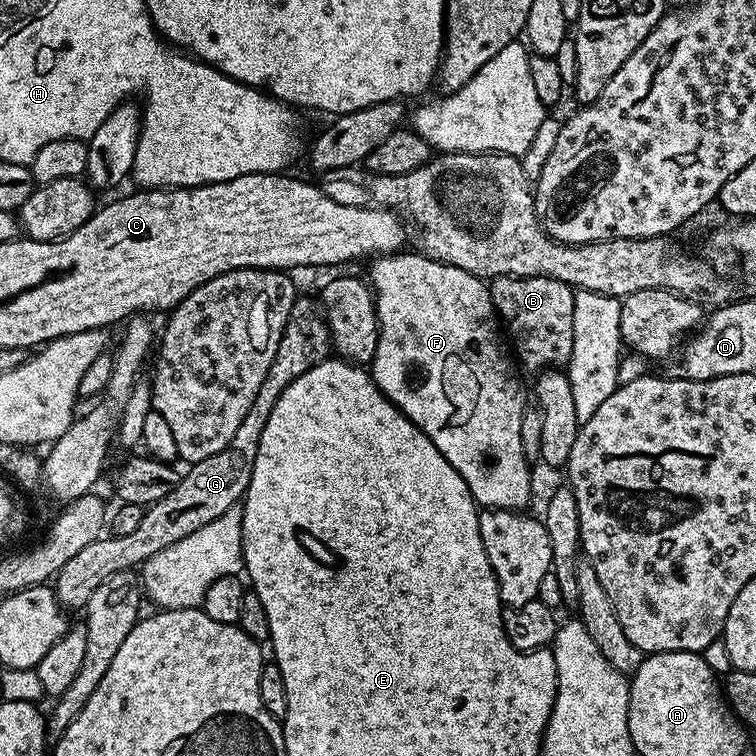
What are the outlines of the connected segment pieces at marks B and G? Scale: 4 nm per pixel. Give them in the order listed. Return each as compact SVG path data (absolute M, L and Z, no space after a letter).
M498 276L491 281L490 291L496 315L506 329L511 347L517 348L514 356L521 365L524 363L532 374L567 365L574 350L576 297L570 285L545 276Z
M304 294L297 295L294 306L290 310L290 318L282 330L282 342L278 342L278 354L274 362L270 362L270 370L266 370L266 382L262 382L258 390L258 398L254 398L254 406L250 406L246 418L242 418L242 426L238 426L234 438L230 438L230 442L222 450L218 450L218 454L210 454L210 458L202 458L202 462L191 465L187 469L188 473L185 471L181 475L178 486L174 486L174 490L170 490L166 498L147 505L142 516L142 523L134 530L134 534L122 534L121 536L108 534L90 542L90 546L82 546L82 550L78 550L78 554L74 554L74 558L70 558L70 562L66 562L66 566L62 566L60 573L54 577L56 600L61 608L84 610L94 590L112 575L139 569L151 556L158 554L158 550L166 550L166 546L174 546L174 542L182 542L186 534L194 534L194 530L202 530L206 522L214 522L218 514L226 514L230 506L243 501L244 494L250 486L250 478L254 474L254 458L258 458L258 442L262 438L266 418L270 418L270 410L274 410L282 390L286 390L286 386L290 386L294 378L306 374L323 360L329 359L332 332L328 329L328 322L321 305L313 297L312 300Z

